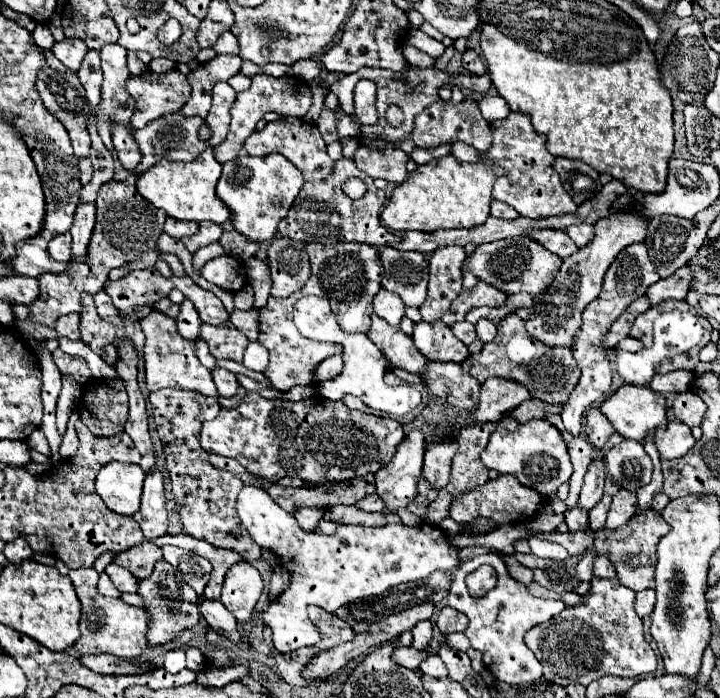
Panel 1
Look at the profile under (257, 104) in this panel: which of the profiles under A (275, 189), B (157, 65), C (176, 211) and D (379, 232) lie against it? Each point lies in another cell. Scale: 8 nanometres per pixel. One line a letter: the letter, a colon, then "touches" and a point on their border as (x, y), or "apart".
A: touches (233, 159)
B: apart
C: touches (214, 157)
D: touches (246, 139)

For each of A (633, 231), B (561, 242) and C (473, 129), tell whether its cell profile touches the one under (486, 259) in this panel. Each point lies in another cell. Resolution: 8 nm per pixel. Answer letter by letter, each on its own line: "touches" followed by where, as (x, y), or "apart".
A: touches (554, 276)
B: touches (544, 247)
C: apart

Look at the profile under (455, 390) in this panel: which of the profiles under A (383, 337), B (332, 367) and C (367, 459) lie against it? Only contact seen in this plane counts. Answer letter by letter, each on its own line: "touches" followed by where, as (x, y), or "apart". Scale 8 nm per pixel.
A: touches (425, 369)
B: apart
C: apart

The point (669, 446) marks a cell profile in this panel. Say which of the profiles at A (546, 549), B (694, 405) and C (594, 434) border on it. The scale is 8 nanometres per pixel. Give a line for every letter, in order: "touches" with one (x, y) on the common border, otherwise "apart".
A: apart
B: touches (681, 422)
C: apart

